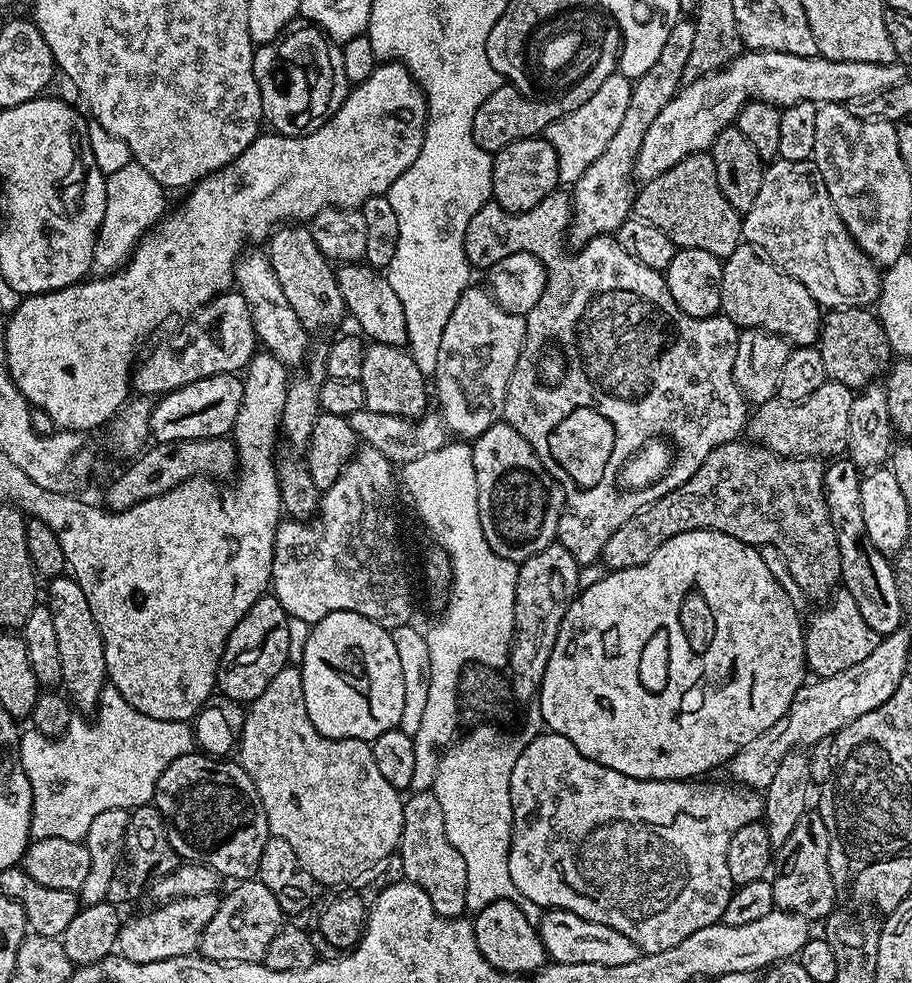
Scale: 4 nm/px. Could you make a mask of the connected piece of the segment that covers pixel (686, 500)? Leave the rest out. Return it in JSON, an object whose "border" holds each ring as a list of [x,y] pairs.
{"border":[[[737,438],[710,450],[706,462],[698,466],[694,478],[682,482],[674,490],[670,490],[662,498],[652,504],[638,509],[634,515],[606,541],[600,560],[605,569],[617,572],[623,568],[642,566],[670,538],[683,532],[693,532],[709,528],[712,532],[721,532],[727,536],[738,538],[738,542],[746,542],[753,546],[769,544],[778,550],[794,573],[794,584],[816,602],[824,602],[837,591],[840,579],[840,555],[838,554],[838,538],[834,534],[834,526],[830,522],[830,510],[824,497],[825,465],[819,459],[810,456],[780,456],[760,444],[745,442]]]}

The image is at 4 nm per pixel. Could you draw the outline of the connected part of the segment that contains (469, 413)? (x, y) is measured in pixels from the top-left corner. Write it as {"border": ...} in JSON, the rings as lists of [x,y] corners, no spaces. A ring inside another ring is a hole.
{"border":[[[470,286],[462,298],[458,298],[458,306],[454,306],[454,314],[450,314],[450,322],[446,322],[446,330],[442,333],[442,346],[438,350],[438,366],[434,377],[434,400],[440,403],[438,415],[453,437],[471,442],[490,430],[490,426],[501,423],[508,383],[514,374],[520,350],[524,347],[524,322],[525,317],[502,310],[487,287]]]}

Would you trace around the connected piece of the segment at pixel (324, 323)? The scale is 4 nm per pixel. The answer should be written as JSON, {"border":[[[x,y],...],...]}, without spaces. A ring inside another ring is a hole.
{"border":[[[287,224],[278,228],[269,237],[266,255],[290,306],[294,309],[294,314],[298,315],[298,320],[305,329],[315,332],[330,328],[345,318],[347,309],[338,288],[335,267],[318,250],[309,227]]]}

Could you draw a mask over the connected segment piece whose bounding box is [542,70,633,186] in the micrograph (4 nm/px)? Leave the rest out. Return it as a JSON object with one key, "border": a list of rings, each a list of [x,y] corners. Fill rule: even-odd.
{"border":[[[618,70],[610,74],[610,78],[606,78],[601,88],[582,106],[578,106],[578,110],[570,110],[570,114],[558,118],[558,122],[550,122],[550,126],[542,136],[550,142],[550,146],[554,146],[554,154],[558,154],[561,185],[576,184],[578,178],[582,178],[582,174],[586,174],[586,170],[590,170],[590,165],[602,155],[602,150],[606,150],[610,138],[614,138],[614,133],[622,123],[626,106],[630,106],[632,85],[633,81]]]}

